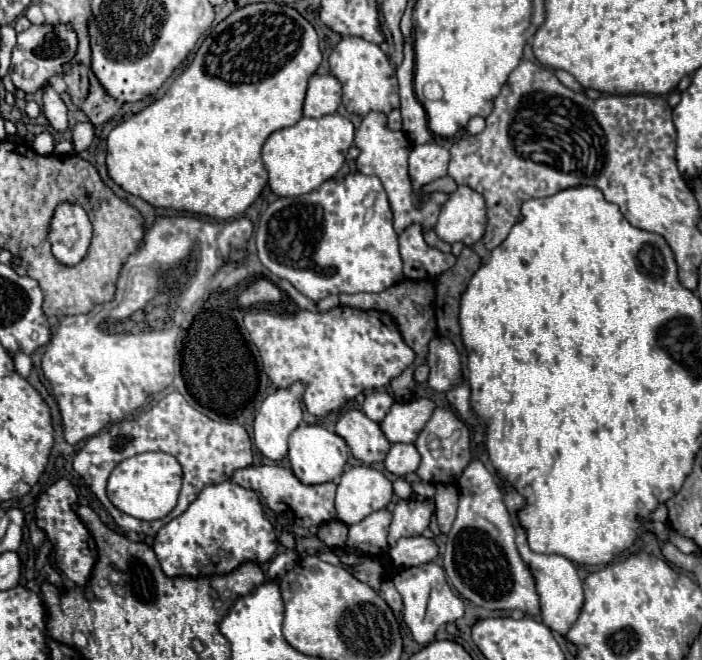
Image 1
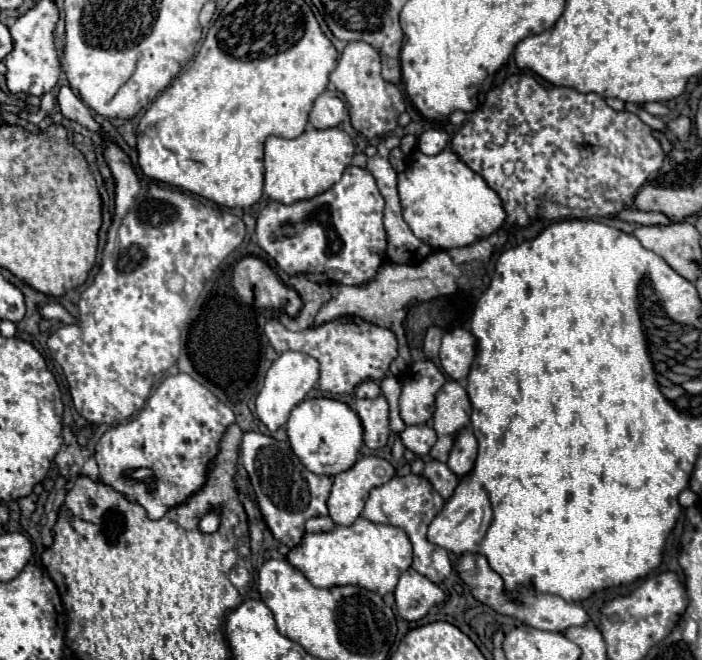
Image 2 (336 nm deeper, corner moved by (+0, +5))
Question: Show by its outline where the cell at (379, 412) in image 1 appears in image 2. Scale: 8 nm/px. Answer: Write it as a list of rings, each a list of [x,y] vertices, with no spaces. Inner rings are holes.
[[[364,381],[356,387],[356,397],[368,397],[368,399],[374,399],[382,393],[380,385],[376,381]]]

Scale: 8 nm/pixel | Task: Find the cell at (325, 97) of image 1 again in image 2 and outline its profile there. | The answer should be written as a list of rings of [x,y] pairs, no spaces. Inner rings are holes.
[[[328,87],[314,101],[308,121],[314,129],[328,129],[328,127],[338,127],[346,117],[348,117],[348,107],[344,95],[338,89]]]

